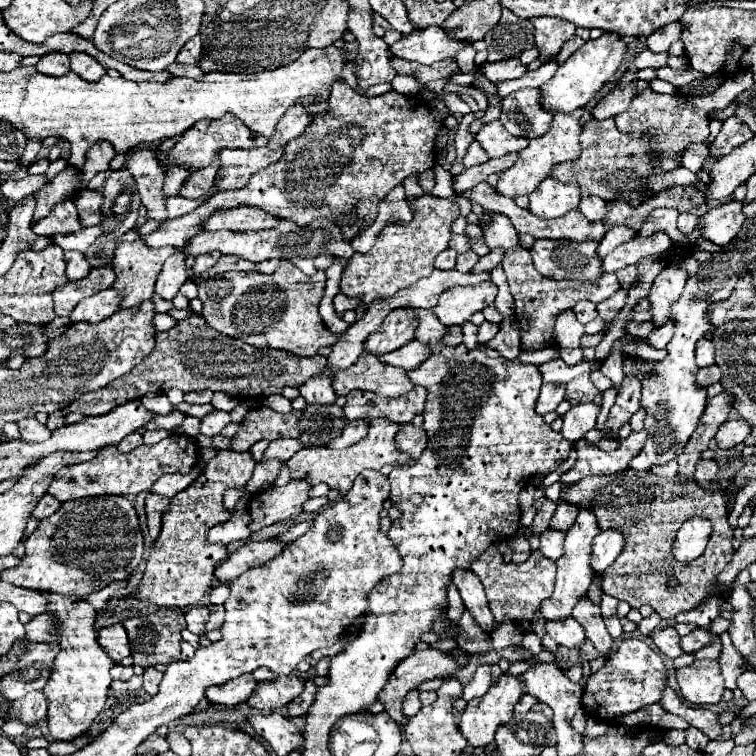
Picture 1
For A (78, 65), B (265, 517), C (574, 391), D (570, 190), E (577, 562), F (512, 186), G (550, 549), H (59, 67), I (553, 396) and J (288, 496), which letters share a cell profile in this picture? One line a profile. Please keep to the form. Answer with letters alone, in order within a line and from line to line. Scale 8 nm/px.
A
B J
C
D
E
F
G
H
I

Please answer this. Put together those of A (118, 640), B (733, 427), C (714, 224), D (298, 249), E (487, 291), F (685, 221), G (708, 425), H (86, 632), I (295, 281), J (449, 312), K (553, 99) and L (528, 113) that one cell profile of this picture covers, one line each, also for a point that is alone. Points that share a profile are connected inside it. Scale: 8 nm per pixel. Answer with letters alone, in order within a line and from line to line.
A
B
C
D
E J
F
G
H
I
K
L

